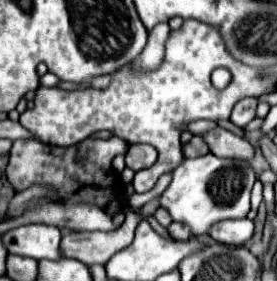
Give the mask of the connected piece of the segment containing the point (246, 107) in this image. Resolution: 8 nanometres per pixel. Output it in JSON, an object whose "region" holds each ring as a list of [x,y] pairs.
{"region":[[[248,97],[248,99],[242,99],[234,105],[232,109],[232,115],[230,115],[230,121],[238,127],[244,127],[248,125],[254,117],[256,117],[256,105],[258,105],[258,99],[256,97]]]}

